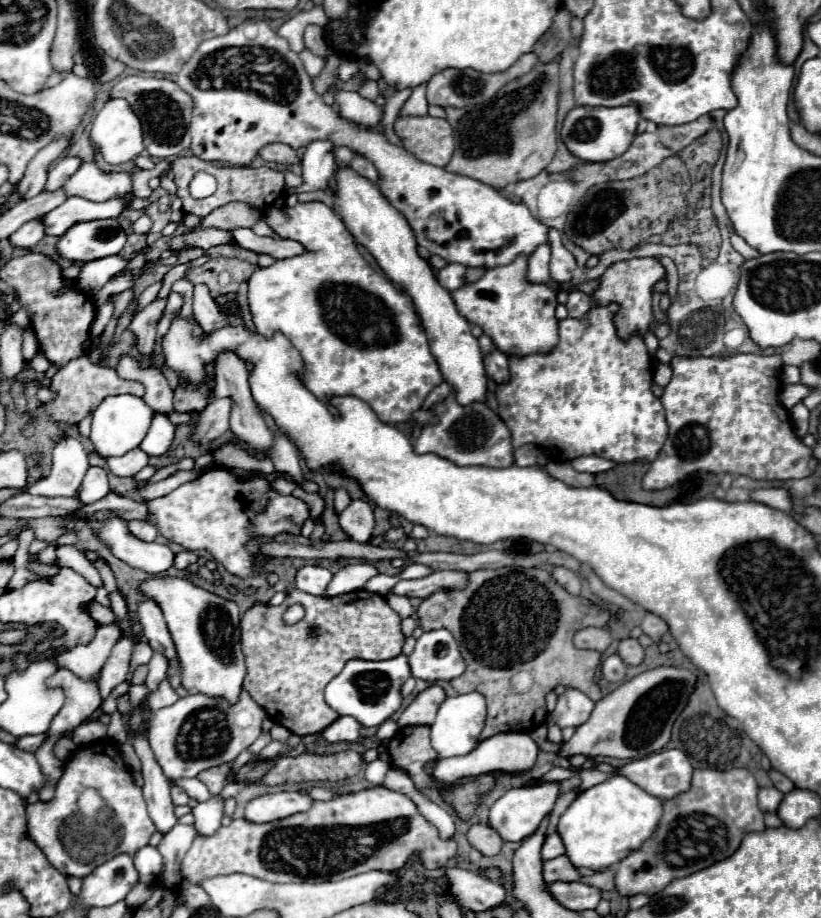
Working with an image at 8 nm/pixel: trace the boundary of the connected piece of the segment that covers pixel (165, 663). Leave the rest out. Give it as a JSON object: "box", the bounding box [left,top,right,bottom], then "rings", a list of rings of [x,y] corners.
{"box":[145,651,169,693],"rings":[[[155,651],[153,657],[151,657],[151,661],[149,661],[149,675],[145,679],[147,691],[149,693],[155,691],[155,687],[159,687],[159,683],[167,677],[167,673],[169,673],[169,659],[163,653]]]}

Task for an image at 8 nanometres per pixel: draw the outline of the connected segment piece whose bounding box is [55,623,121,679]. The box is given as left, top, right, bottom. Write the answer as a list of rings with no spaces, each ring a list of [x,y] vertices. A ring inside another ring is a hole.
[[[117,623],[103,625],[97,629],[95,639],[89,645],[77,645],[67,653],[61,653],[55,657],[55,663],[61,667],[67,667],[81,679],[99,679],[101,667],[105,665],[113,645],[117,645],[121,639],[121,629]]]

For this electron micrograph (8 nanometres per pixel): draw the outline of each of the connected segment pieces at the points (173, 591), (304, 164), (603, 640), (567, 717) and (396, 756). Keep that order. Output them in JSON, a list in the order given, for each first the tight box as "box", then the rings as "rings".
[{"box":[139,577,247,703],"rings":[[[153,577],[141,583],[139,589],[143,597],[157,601],[163,609],[177,649],[177,661],[181,665],[181,685],[189,693],[203,693],[207,697],[227,699],[227,703],[237,703],[247,675],[245,655],[241,649],[239,607],[233,601],[213,595],[179,577]]]},{"box":[286,139,335,194],"rings":[[[329,139],[313,141],[305,147],[301,157],[301,169],[303,169],[303,185],[289,189],[286,194],[299,194],[315,189],[327,189],[327,181],[333,173],[335,159],[333,159],[333,143]]]},{"box":[573,627,611,651],"rings":[[[585,627],[581,629],[575,637],[573,637],[575,645],[579,649],[595,649],[595,651],[607,651],[607,647],[611,645],[611,635],[605,629],[597,629],[597,627]]]},{"box":[547,687,595,729],"rings":[[[569,687],[563,695],[559,695],[557,705],[547,715],[547,719],[551,719],[559,729],[579,727],[589,719],[593,707],[595,703],[583,691]]]},{"box":[387,727,435,787],"rings":[[[403,727],[387,745],[391,761],[405,769],[417,787],[431,787],[431,777],[423,773],[423,765],[435,759],[435,751],[429,745],[429,727]]]}]

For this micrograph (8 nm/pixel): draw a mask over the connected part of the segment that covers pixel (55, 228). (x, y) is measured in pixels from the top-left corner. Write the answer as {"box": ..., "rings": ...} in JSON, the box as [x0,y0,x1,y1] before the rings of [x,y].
{"box":[43,197,131,235],"rings":[[[69,197],[61,207],[43,215],[47,227],[45,231],[47,235],[63,235],[63,231],[67,231],[67,227],[73,227],[75,223],[115,219],[129,207],[129,201],[131,199],[127,197],[127,199],[107,199],[103,203],[91,203],[89,199],[83,197]]]}

